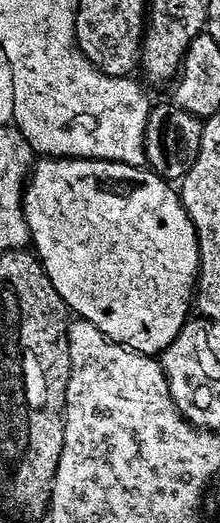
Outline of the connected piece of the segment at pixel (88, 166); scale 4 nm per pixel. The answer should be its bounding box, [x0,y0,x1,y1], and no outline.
[22,156,197,356]

